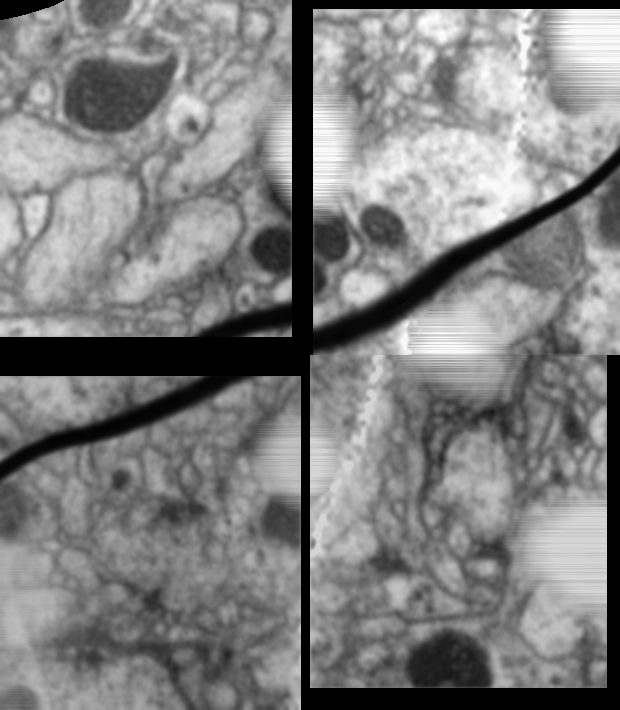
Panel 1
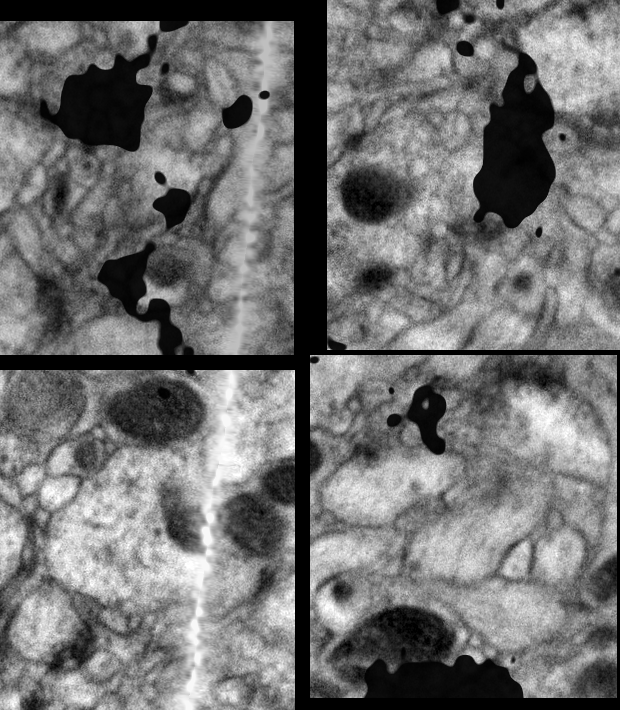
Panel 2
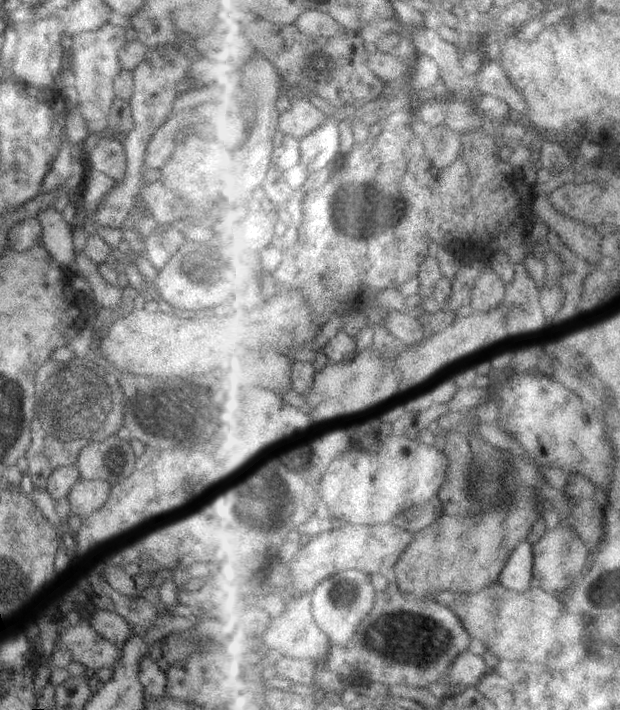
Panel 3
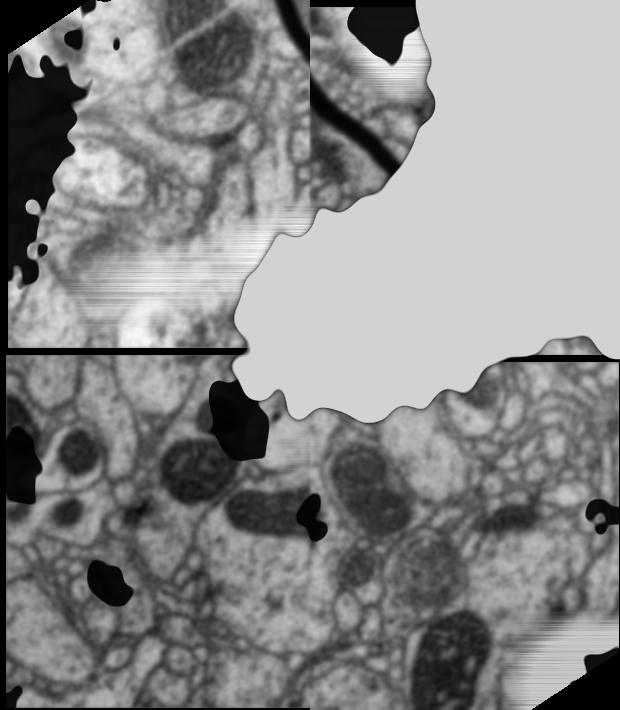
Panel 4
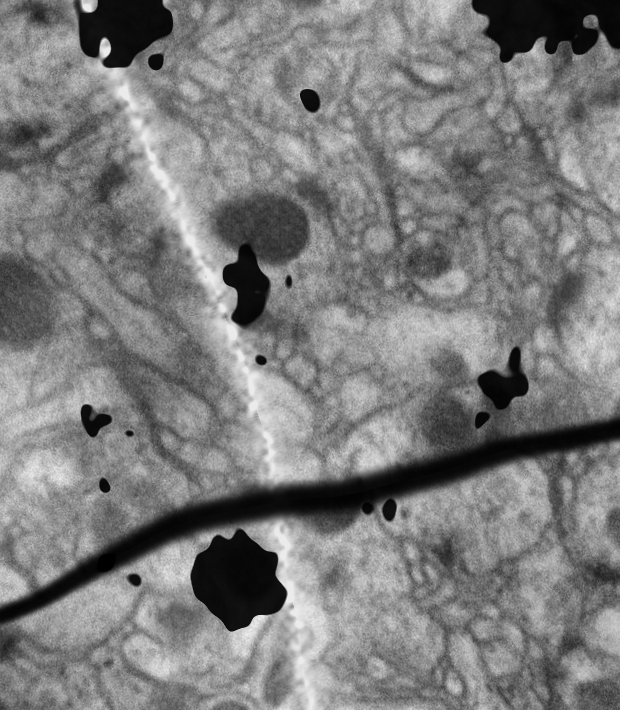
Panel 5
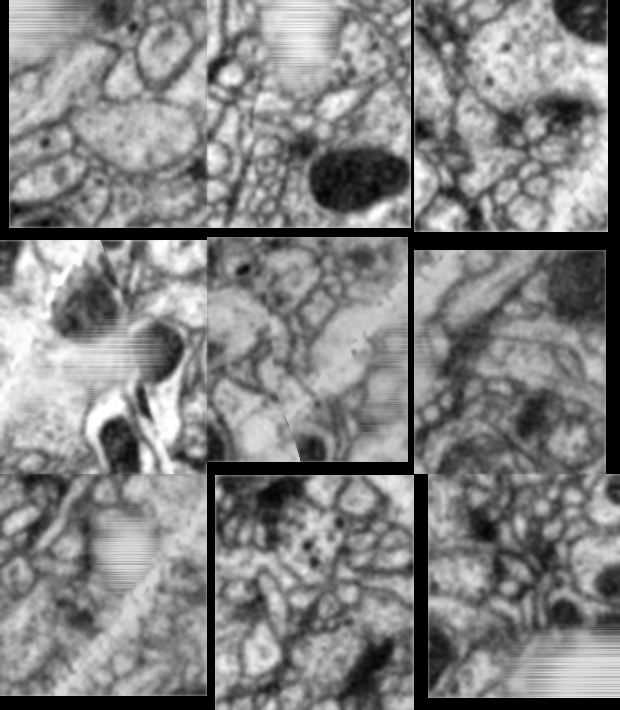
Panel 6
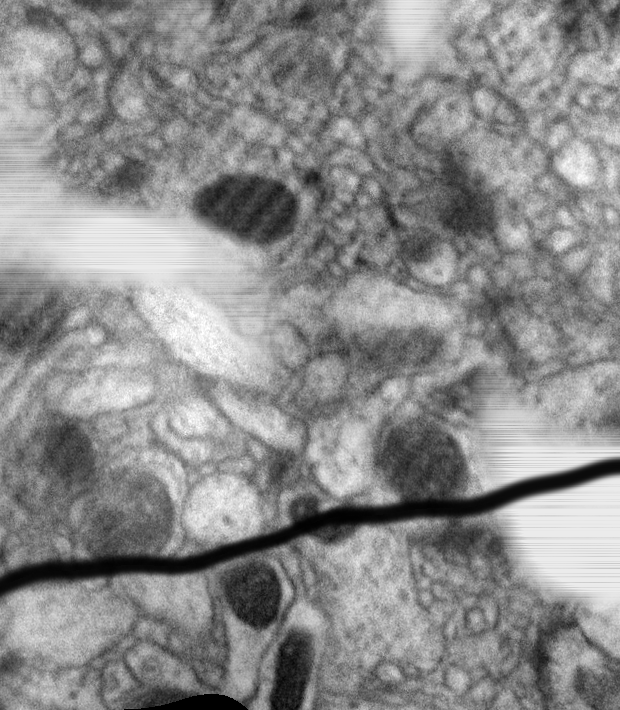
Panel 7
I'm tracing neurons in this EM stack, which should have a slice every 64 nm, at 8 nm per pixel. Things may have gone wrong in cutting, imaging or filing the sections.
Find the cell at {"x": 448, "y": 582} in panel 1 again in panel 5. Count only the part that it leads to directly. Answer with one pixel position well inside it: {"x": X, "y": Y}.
{"x": 389, "y": 38}

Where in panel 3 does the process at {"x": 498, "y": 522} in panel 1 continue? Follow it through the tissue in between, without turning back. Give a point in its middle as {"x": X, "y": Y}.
{"x": 200, "y": 167}

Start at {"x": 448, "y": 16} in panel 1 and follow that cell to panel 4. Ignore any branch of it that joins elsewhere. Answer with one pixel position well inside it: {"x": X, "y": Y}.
{"x": 168, "y": 689}

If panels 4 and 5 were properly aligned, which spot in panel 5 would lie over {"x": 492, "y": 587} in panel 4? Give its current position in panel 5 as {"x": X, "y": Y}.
{"x": 608, "y": 356}

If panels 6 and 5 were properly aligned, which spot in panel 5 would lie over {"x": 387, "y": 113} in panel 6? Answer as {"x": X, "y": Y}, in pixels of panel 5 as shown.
{"x": 226, "y": 152}

